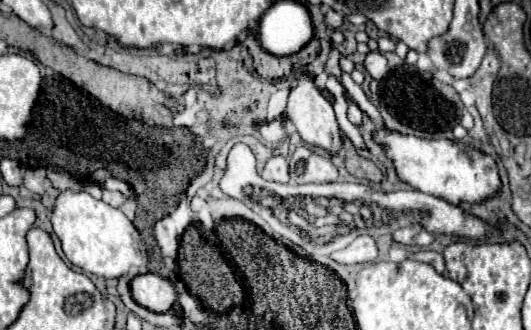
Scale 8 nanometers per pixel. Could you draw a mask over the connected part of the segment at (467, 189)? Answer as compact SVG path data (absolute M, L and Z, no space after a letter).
M382 128L376 130L374 140L386 146L386 152L392 158L402 182L406 182L426 194L444 198L452 204L458 204L464 200L480 202L480 200L496 194L500 188L500 176L498 176L496 162L488 154L466 148L460 142L452 142L446 138L426 140L426 138L404 136L404 134L398 134L392 130L382 130Z

